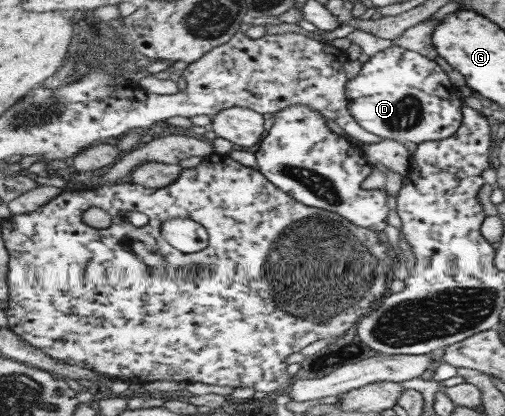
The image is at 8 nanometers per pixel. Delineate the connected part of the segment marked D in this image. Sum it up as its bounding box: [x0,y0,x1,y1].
[345,45,463,142]

